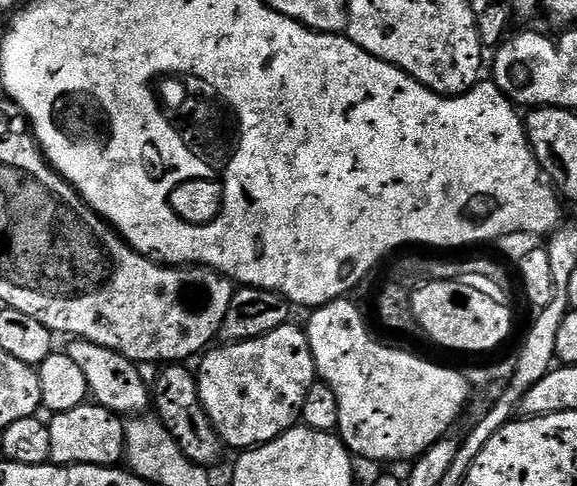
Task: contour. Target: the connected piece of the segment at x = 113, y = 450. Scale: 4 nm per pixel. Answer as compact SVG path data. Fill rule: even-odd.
M84 403L73 407L73 411L56 413L47 421L50 464L118 466L125 457L124 428L125 421L120 414L110 413L94 403Z

